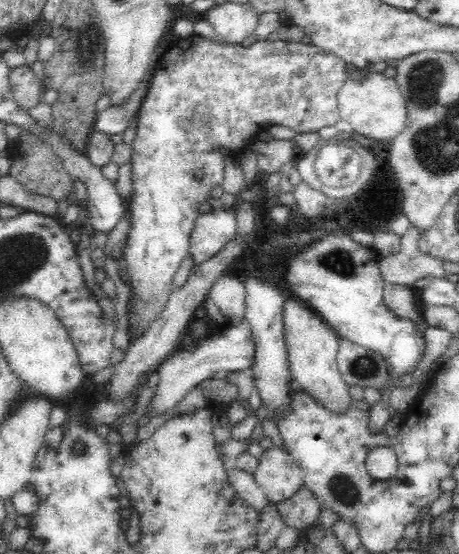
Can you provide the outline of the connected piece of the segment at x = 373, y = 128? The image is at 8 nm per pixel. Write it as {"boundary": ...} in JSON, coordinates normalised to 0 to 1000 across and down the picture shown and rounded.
{"boundary":[[[776,121],[734,166],[739,213],[763,222],[771,240],[847,256],[885,231],[885,182],[858,139],[806,130],[800,121]]]}

